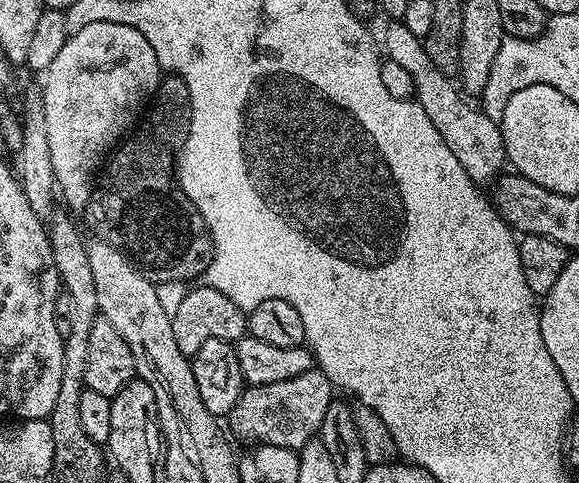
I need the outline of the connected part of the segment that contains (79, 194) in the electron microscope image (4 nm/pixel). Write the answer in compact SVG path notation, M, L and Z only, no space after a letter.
M91 22L83 30L72 33L68 42L59 50L51 66L43 74L43 110L47 114L47 146L51 146L51 166L55 170L57 191L60 199L65 199L64 207L70 213L84 213L88 198L91 197L93 181L97 174L93 164L101 160L101 152L117 140L117 132L129 124L133 108L141 101L141 96L149 93L149 88L158 85L160 74L159 58L151 50L151 42L131 26L119 22Z

